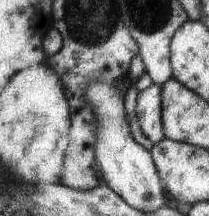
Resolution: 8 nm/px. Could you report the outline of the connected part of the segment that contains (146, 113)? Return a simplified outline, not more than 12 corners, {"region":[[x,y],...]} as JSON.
{"region":[[162,85],[138,91],[136,119],[158,143],[162,127]]}

